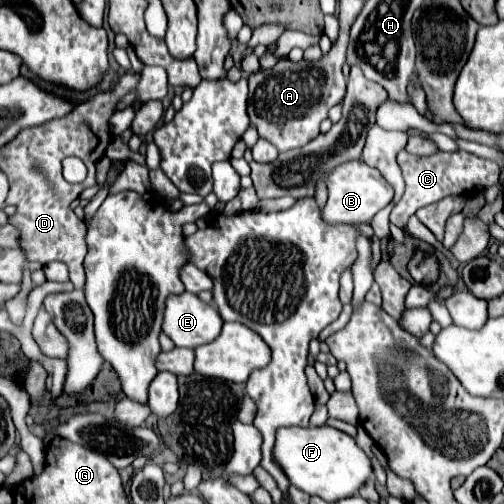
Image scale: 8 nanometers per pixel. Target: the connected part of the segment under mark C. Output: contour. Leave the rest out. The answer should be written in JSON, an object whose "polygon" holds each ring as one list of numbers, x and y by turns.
{"polygon":[[400,151,396,161,402,169,406,189,404,189,402,199,392,209,390,221,402,229,406,227,406,221,420,207,426,207,430,201,440,201,446,195,470,195,474,191,474,187,489,188,496,185,498,177,500,177,500,167,494,161,478,159,476,155,466,153,466,151,456,151,456,153,442,153,440,151,428,159,418,159,414,155,408,155,406,151]]}

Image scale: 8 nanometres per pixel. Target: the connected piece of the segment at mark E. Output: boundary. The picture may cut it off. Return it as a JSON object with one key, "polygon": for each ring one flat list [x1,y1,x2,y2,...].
{"polygon":[[192,293,172,295,164,309,162,331,174,341,176,347,198,347,214,341,220,335,222,319,214,305,202,303]]}

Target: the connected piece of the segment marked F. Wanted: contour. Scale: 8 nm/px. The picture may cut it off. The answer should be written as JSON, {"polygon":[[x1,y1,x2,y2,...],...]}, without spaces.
{"polygon":[[330,425,278,429,272,457,276,465,284,469,290,485,302,489,308,495,318,495,324,501,338,501,356,495,368,477,374,475,370,459,356,445,356,441]]}

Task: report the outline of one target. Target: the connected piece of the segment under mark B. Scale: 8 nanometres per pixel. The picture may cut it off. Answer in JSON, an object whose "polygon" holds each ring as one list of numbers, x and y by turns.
{"polygon":[[354,159,338,165,326,179,328,187,328,201,322,209,322,221,336,225,336,223,370,223,372,217,384,209,392,197,394,191,392,187,380,177,378,169,368,167,364,161]]}

